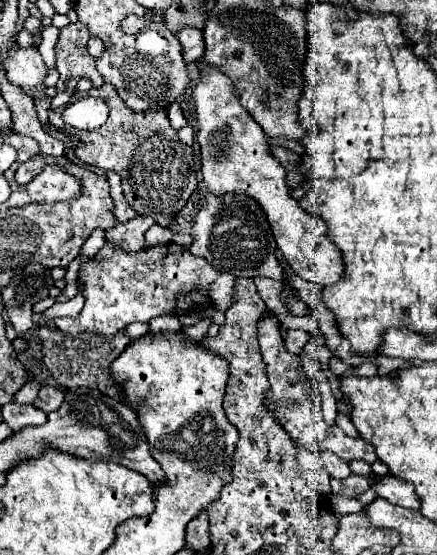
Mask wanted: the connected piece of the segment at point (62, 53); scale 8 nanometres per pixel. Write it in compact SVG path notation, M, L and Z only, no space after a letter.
M82 22L68 24L66 28L60 30L60 40L56 42L56 48L54 48L54 52L56 52L56 68L60 73L60 80L55 86L58 91L64 92L66 90L66 82L70 78L88 78L94 88L104 84L102 74L96 70L96 60L86 50L88 38L90 38L90 32L88 32L86 26L82 26Z

